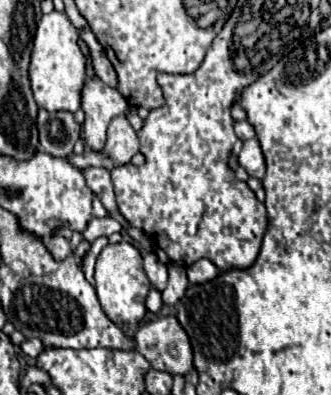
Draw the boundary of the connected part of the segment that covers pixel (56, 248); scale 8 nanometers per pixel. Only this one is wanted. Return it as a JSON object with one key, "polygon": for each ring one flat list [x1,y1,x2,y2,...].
{"polygon":[[53,236,53,238,45,240,45,246,47,246,47,250,51,252,51,256,55,260,65,260,69,256,69,252,71,252,69,242,63,236]]}

